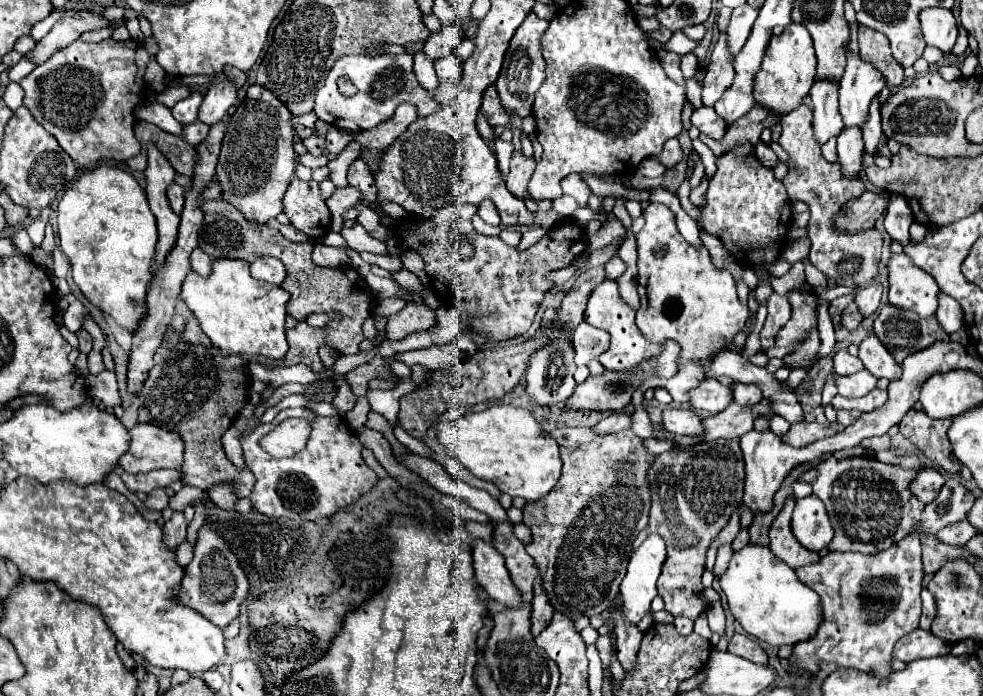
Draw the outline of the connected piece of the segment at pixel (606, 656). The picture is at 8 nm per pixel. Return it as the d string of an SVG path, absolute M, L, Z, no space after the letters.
M599 635L599 639L597 639L597 651L599 651L599 657L601 657L601 661L603 661L603 667L605 669L609 669L609 659L611 659L611 643L609 643L609 635Z

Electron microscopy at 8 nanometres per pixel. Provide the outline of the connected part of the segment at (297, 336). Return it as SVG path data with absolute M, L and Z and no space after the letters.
M305 321L297 323L295 329L287 331L287 341L289 341L289 353L281 359L281 361L273 361L273 359L259 359L261 365L267 367L287 367L287 365L295 365L295 363L303 363L307 367L311 367L315 373L323 371L323 363L317 355L319 345L325 345L325 331L313 329L309 327Z

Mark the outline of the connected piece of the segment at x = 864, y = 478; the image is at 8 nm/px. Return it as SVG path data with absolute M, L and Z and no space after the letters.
M829 457L805 471L799 479L811 483L813 493L827 507L835 529L829 551L857 551L873 555L895 545L905 535L919 531L925 505L909 489L917 473L919 471L915 469L901 469L899 465L887 465L869 457L851 457L845 461Z

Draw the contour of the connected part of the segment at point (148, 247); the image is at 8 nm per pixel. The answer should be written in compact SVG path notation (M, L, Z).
M97 167L81 175L63 195L59 203L59 241L63 253L69 257L73 281L81 293L103 313L113 317L123 329L135 333L139 319L145 319L147 313L147 285L153 279L151 265L155 261L155 243L157 243L157 225L149 209L147 197L139 183L119 167Z

